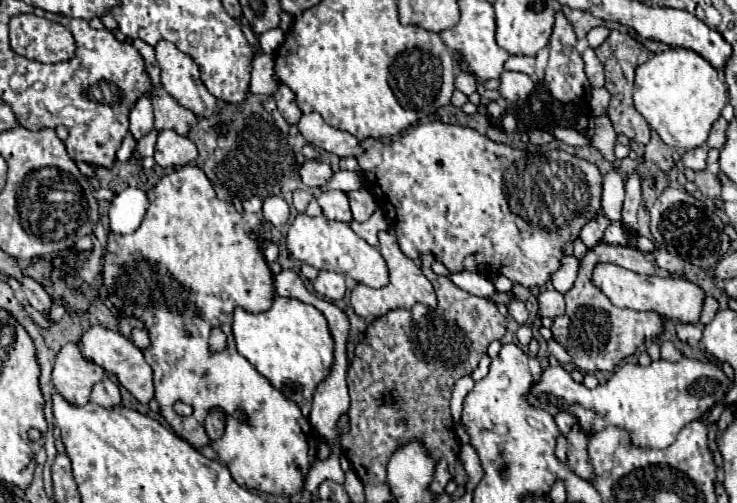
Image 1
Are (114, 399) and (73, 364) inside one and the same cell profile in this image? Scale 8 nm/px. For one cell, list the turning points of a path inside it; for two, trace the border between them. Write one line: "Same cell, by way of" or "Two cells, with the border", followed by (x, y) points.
Two cells, with the border (90, 402), (92, 387), (96, 383), (98, 383), (98, 381), (101, 381), (106, 375)

